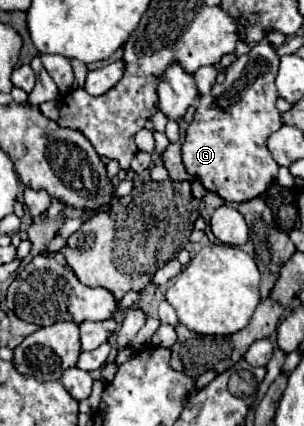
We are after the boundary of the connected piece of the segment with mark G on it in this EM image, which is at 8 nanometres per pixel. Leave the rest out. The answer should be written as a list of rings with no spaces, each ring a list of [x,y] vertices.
[[[269,41],[255,43],[249,53],[241,55],[231,67],[227,67],[225,83],[213,85],[209,95],[199,97],[199,105],[195,107],[193,121],[187,127],[187,135],[181,145],[181,157],[183,157],[185,169],[207,191],[217,193],[227,203],[243,203],[263,195],[267,187],[273,183],[273,179],[277,177],[279,165],[273,161],[267,149],[269,135],[283,127],[281,111],[275,107],[275,101],[279,99],[277,87],[275,87],[277,71],[279,71],[279,55],[275,53],[275,47]]]

